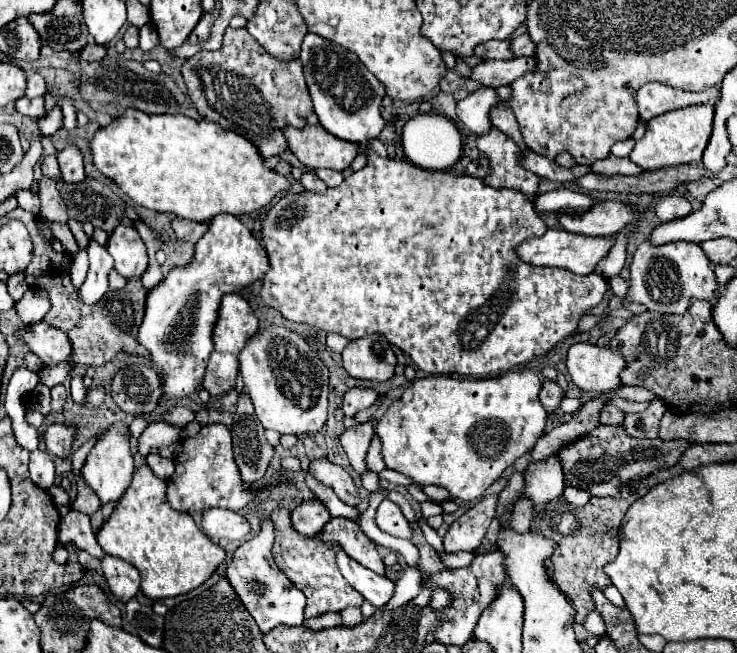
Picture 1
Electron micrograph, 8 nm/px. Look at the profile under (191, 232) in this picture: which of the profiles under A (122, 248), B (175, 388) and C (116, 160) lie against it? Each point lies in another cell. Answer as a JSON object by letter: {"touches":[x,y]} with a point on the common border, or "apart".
{"A":"apart","B":{"touches":[204,233]},"C":{"touches":[190,219]}}

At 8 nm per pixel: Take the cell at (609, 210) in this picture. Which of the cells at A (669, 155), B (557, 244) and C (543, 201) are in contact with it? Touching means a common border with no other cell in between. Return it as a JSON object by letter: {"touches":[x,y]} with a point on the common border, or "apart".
{"A":"apart","B":{"touches":[587,235]},"C":{"touches":[577,212]}}

